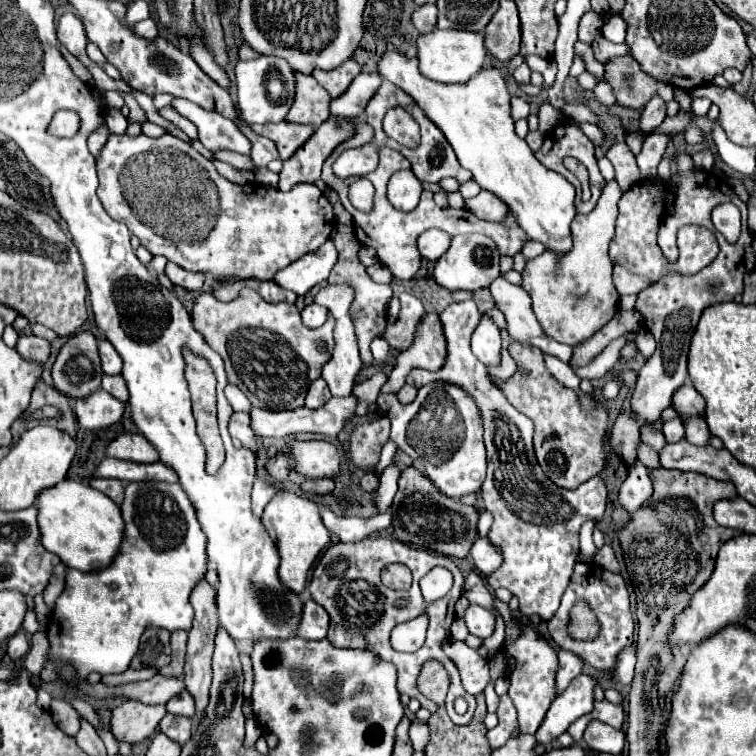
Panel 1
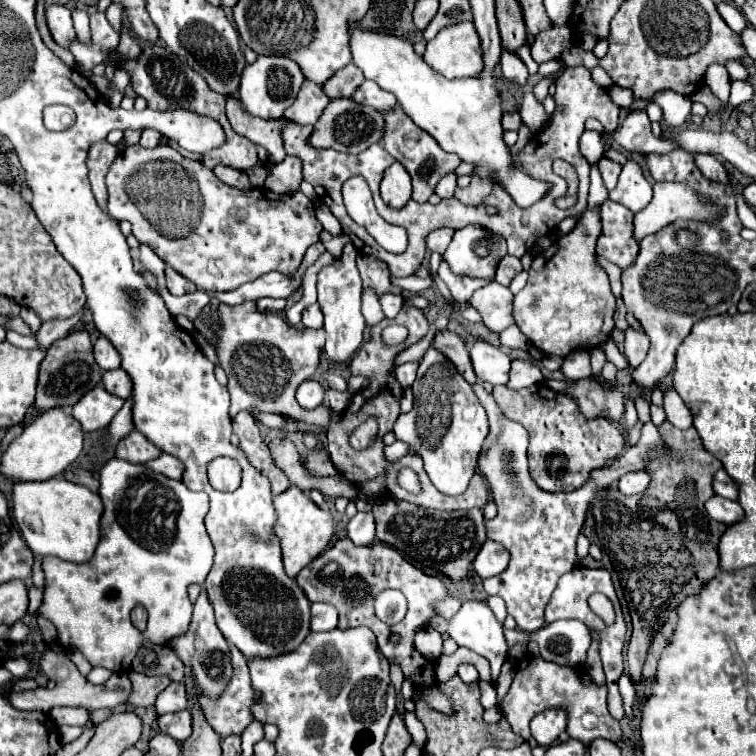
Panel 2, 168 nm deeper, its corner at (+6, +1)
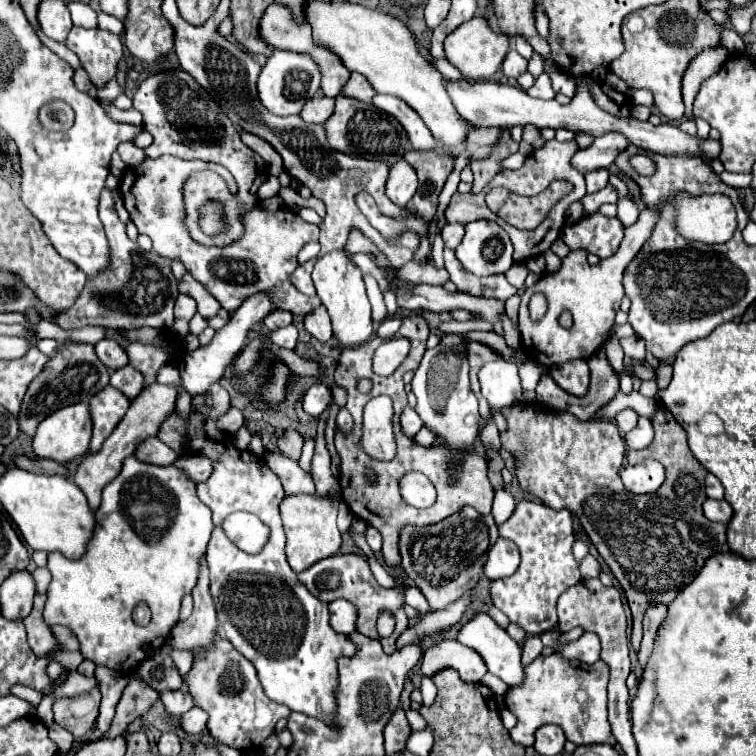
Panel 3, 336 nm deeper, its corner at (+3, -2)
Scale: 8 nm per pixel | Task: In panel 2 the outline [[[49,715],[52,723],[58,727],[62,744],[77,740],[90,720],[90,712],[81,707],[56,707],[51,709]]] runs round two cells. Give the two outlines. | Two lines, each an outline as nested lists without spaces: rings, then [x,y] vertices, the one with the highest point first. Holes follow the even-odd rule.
[[[56,707],[51,709],[49,715],[56,727],[64,725],[87,727],[90,720],[90,712],[81,707]]]
[[[64,725],[63,727],[58,727],[60,742],[62,744],[73,742],[73,740],[77,740],[83,734],[84,730],[86,730],[86,727],[83,726]]]

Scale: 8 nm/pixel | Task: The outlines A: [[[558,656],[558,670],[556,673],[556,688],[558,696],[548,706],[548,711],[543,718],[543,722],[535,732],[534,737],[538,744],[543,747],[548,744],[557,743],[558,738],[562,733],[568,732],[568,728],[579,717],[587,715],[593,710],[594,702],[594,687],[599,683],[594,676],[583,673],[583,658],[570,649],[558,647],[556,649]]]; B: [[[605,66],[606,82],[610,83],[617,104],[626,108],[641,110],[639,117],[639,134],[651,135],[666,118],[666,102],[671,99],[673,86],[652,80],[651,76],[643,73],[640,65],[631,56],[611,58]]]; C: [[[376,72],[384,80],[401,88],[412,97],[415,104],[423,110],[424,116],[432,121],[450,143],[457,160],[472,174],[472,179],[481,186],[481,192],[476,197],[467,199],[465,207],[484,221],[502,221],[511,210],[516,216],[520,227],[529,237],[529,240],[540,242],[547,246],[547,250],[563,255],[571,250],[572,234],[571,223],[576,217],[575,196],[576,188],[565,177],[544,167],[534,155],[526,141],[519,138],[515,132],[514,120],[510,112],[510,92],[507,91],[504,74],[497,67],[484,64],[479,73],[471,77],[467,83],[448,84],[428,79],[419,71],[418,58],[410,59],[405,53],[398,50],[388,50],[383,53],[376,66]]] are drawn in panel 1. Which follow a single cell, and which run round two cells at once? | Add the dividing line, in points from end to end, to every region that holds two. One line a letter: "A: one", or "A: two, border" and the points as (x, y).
A: two, border (583, 673), (576, 676), (558, 694)
B: two, border (666, 101), (655, 95), (641, 110)
C: two, border (482, 189), (485, 188), (498, 196), (510, 209)

